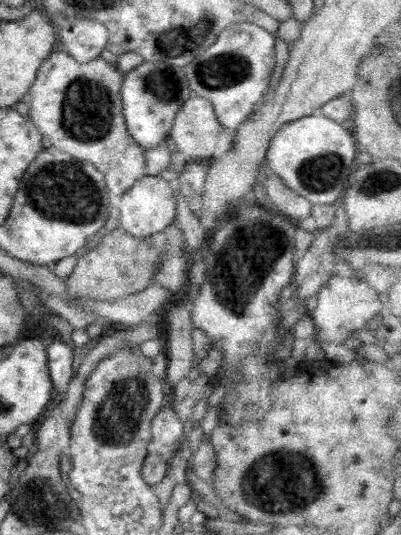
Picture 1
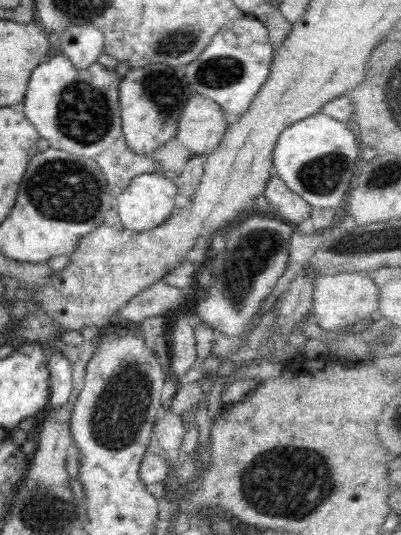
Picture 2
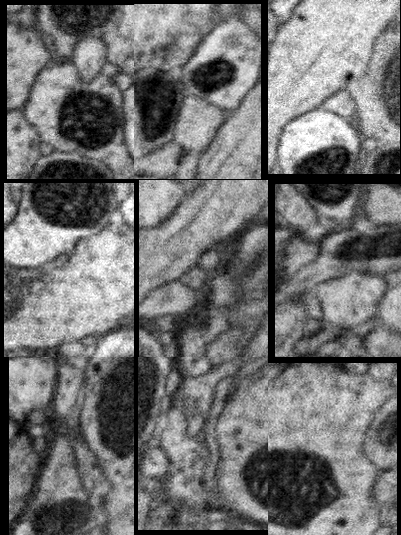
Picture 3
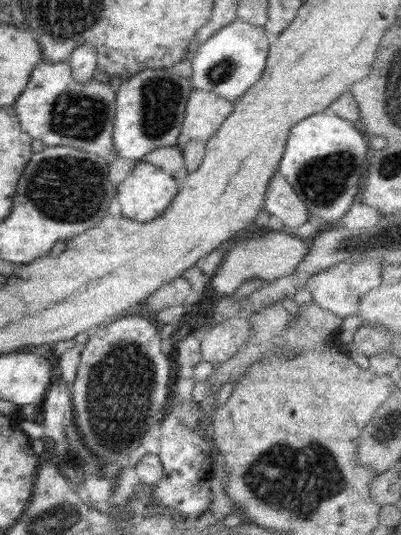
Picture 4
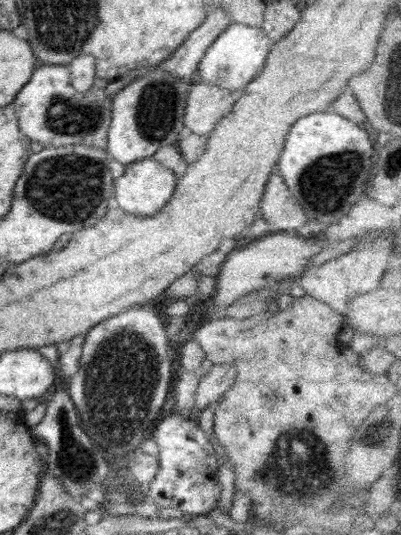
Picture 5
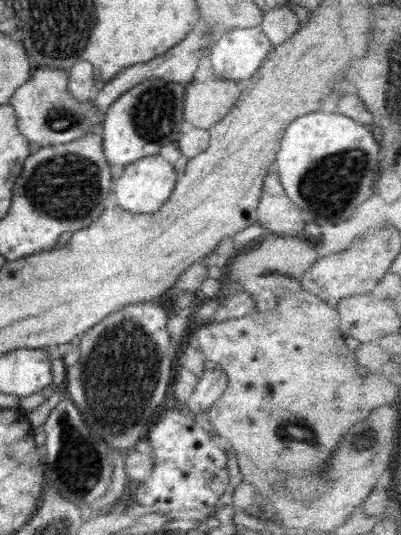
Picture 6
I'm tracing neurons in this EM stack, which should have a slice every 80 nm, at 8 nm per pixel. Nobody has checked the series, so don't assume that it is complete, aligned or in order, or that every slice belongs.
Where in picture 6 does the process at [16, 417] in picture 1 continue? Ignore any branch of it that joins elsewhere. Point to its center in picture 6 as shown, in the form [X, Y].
[25, 372]

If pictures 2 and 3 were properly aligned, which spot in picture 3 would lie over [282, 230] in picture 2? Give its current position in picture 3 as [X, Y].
[289, 235]

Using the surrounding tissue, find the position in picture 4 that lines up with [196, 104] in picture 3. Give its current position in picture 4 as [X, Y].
[203, 100]

